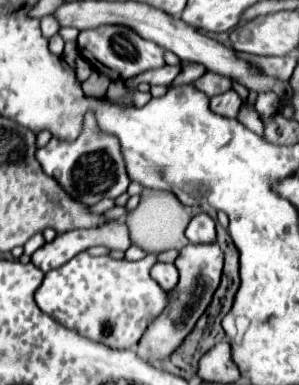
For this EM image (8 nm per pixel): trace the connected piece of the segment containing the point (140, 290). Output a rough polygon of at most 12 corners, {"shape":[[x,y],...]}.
{"shape":[[80,252],[46,274],[36,304],[60,326],[134,348],[168,302],[128,262]]}

